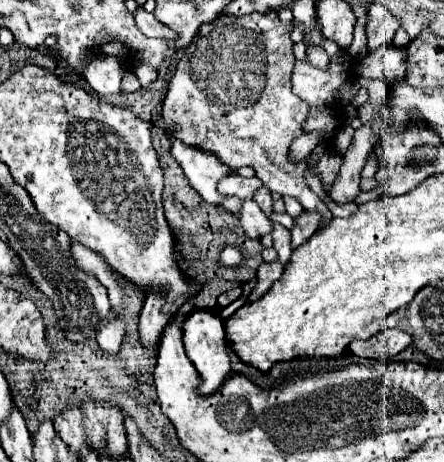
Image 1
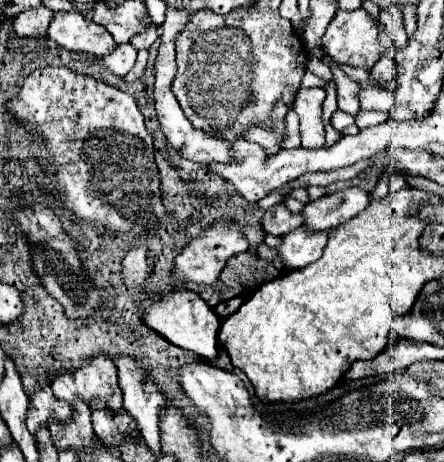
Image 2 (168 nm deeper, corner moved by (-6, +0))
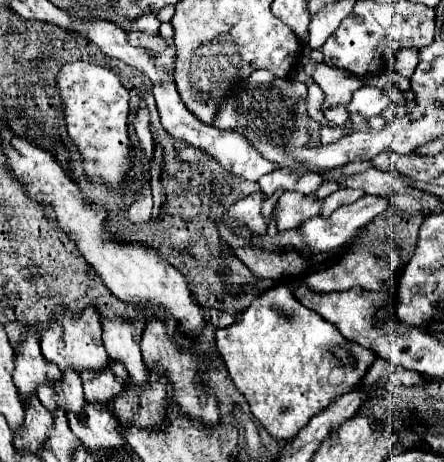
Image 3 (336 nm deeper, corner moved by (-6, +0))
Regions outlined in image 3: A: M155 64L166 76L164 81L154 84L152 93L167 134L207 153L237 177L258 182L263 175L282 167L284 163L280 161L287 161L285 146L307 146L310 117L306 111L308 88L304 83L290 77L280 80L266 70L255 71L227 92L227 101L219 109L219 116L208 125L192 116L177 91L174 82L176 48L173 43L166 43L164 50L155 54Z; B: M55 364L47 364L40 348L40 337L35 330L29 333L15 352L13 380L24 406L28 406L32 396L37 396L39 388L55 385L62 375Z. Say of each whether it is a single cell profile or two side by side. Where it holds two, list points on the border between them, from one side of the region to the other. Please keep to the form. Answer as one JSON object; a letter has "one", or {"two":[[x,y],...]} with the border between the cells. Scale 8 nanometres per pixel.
{"A":{"two":[[213,123],[218,128],[239,132],[265,158],[278,166]]},"B":"one"}

